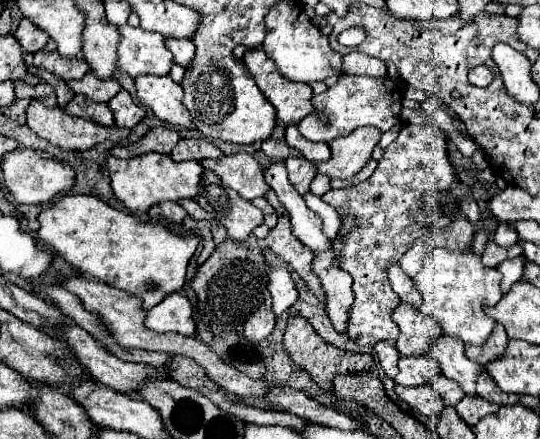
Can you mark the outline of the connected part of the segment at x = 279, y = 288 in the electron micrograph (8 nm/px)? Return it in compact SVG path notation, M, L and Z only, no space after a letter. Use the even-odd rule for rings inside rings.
M269 267L269 281L267 289L273 297L273 311L279 317L283 311L291 309L291 305L297 301L299 293L295 289L295 281L291 279L291 273L285 267Z

